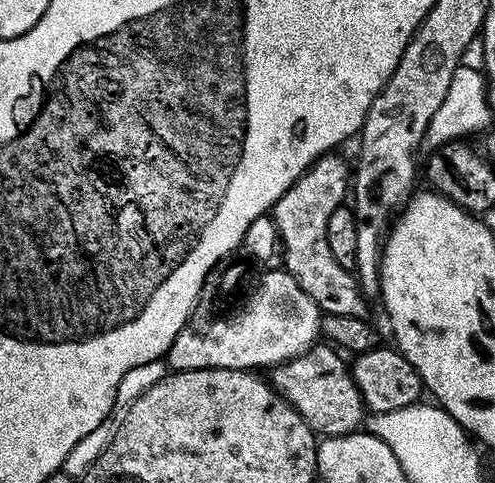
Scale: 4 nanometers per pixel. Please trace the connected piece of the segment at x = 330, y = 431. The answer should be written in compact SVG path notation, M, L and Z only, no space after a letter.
M314 344L290 362L272 367L267 374L269 385L303 416L313 433L327 438L360 431L367 418L365 401L353 379L350 363L340 357L344 358L332 345Z

